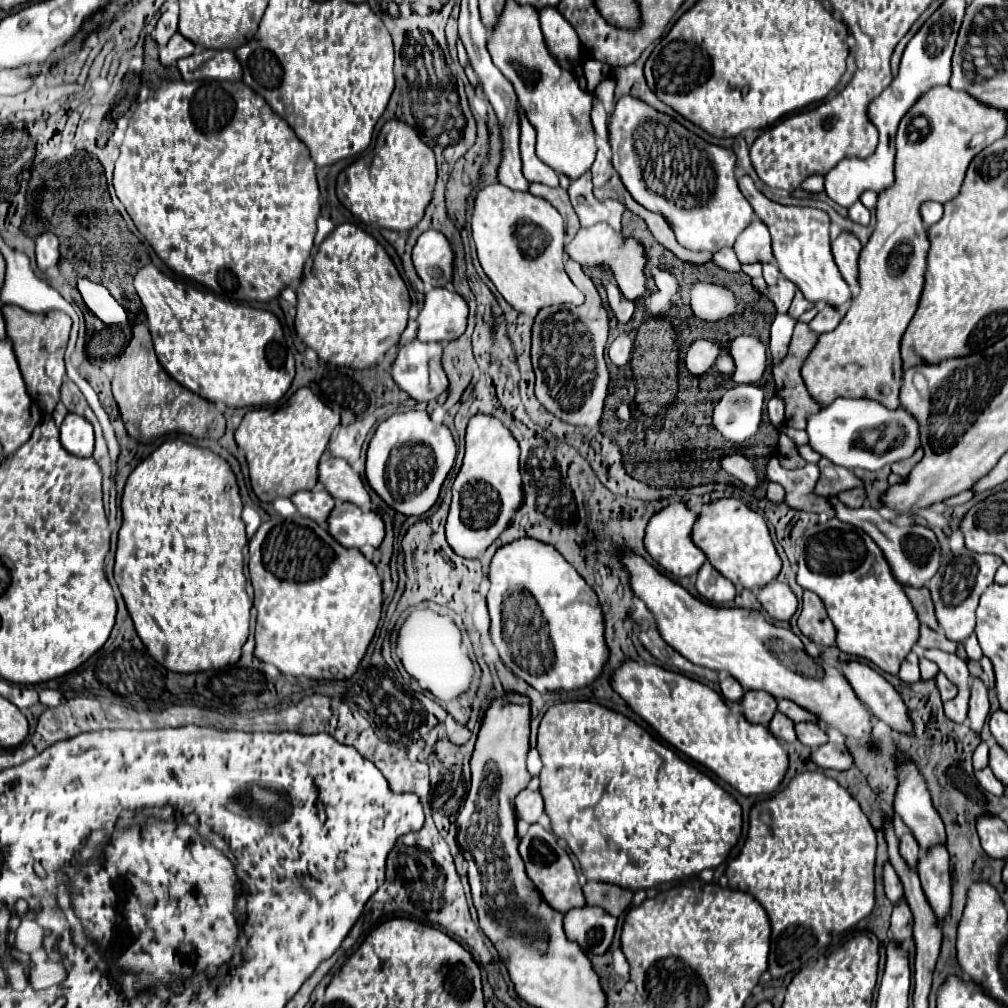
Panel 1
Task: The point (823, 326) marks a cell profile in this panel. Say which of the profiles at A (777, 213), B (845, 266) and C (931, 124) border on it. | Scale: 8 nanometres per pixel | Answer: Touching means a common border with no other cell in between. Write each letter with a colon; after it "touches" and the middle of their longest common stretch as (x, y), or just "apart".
A: touches (829, 304)
B: apart
C: touches (836, 325)

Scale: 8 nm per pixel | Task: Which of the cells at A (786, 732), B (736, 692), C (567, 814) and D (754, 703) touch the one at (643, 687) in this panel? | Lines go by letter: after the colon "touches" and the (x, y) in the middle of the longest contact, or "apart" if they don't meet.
A: touches (775, 736)
B: touches (725, 698)
C: touches (674, 749)
D: touches (749, 720)

